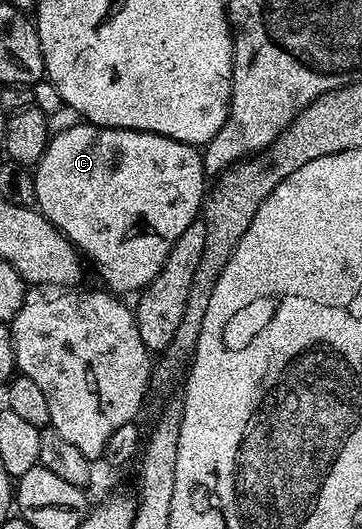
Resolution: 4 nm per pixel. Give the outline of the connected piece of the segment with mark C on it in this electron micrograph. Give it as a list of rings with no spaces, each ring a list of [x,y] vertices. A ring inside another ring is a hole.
[[[78,123],[63,129],[59,134],[52,136],[47,142],[45,151],[41,155],[39,164],[34,166],[33,176],[35,178],[35,205],[44,217],[48,217],[71,244],[84,258],[86,256],[95,264],[99,277],[104,281],[110,292],[116,295],[127,295],[123,293],[138,294],[147,288],[148,283],[156,277],[169,255],[169,251],[175,245],[175,240],[200,216],[205,200],[205,185],[203,189],[203,154],[196,146],[187,145],[184,141],[162,137],[156,133],[142,133],[136,129],[101,129],[98,125],[90,123]]]

